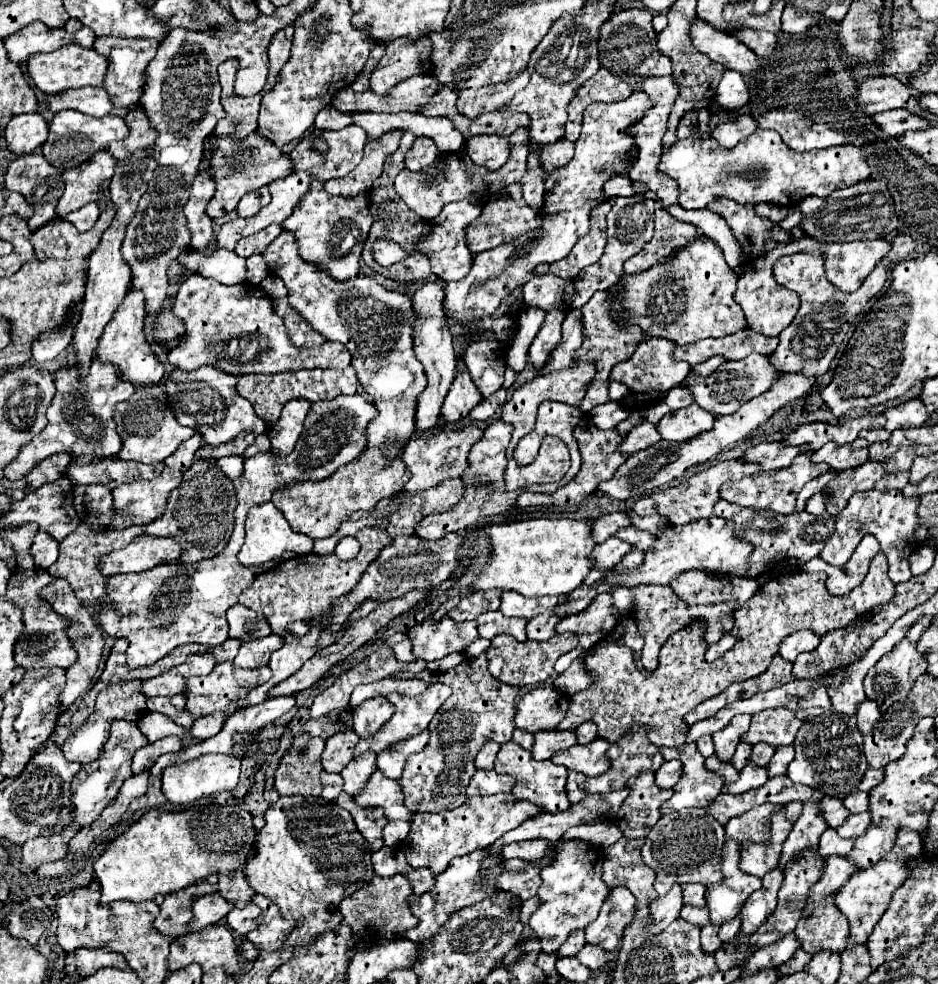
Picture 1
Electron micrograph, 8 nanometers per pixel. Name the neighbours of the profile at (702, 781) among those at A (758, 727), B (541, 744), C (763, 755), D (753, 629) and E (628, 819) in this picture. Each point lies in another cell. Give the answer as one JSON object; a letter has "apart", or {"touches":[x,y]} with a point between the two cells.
{"A":"apart","B":"apart","C":"apart","D":{"touches":[673,746]},"E":{"touches":[665,801]}}

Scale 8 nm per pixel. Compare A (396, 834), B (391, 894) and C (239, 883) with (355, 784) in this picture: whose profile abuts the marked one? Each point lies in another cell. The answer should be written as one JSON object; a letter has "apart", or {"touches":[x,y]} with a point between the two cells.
{"A":"apart","B":"apart","C":"apart"}

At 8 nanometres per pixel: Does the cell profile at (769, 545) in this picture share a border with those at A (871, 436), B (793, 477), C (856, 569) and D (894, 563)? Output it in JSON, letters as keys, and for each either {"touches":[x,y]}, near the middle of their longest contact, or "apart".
{"A":"apart","B":{"touches":[756,507]},"C":{"touches":[807,561]},"D":{"touches":[829,537]}}

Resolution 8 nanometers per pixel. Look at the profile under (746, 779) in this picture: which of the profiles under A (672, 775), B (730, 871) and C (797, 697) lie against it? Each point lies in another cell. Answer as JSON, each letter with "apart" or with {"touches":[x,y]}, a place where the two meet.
{"A":"apart","B":"apart","C":"apart"}

